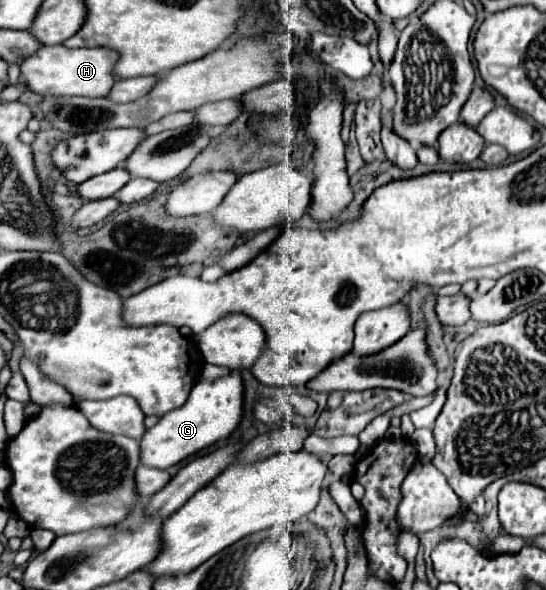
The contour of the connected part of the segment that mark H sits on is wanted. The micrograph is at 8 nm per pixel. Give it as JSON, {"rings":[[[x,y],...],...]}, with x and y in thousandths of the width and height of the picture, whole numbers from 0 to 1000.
{"rings":[[[77,78],[70,88],[51,95],[37,108],[37,132],[51,146],[55,156],[66,156],[73,163],[194,163],[212,139],[205,129],[205,112],[212,105],[212,88],[198,81],[139,81],[128,85],[121,78]]]}

